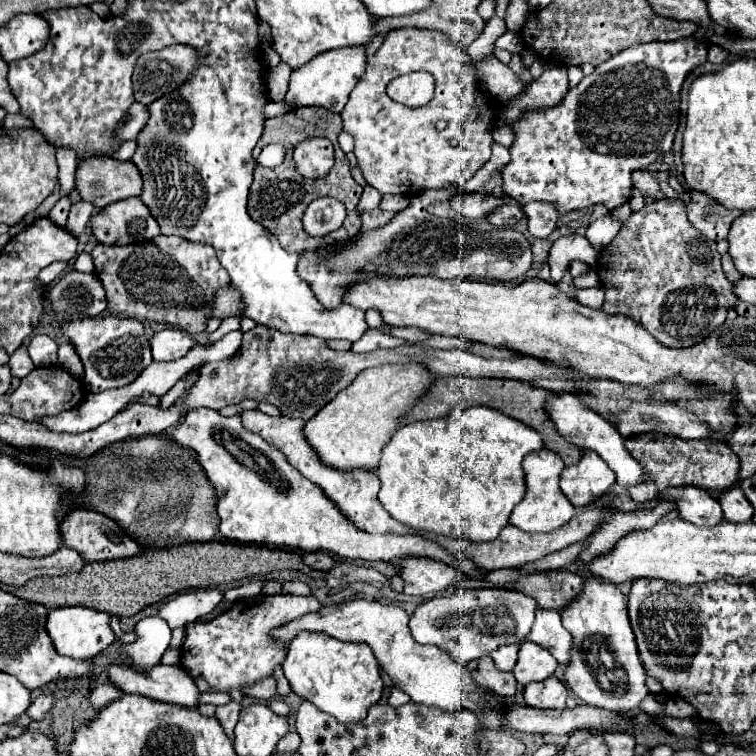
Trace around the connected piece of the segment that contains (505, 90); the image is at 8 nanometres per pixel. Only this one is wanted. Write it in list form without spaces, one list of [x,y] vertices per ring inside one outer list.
[[[489,57],[473,65],[475,65],[475,73],[487,83],[491,95],[495,95],[497,99],[511,101],[525,93],[525,85],[519,79],[519,75],[515,75],[507,65],[503,65],[495,57]]]

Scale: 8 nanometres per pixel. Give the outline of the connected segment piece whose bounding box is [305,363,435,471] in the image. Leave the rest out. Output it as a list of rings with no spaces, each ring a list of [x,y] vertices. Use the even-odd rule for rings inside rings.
[[[415,363],[365,369],[365,373],[359,373],[349,387],[345,387],[311,421],[307,421],[305,437],[325,465],[341,471],[375,471],[383,447],[399,427],[399,419],[411,411],[411,407],[417,403],[417,399],[421,399],[421,395],[431,387],[433,381],[435,375]]]

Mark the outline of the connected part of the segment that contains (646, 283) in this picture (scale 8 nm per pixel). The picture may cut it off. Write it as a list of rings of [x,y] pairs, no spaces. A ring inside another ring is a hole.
[[[657,199],[649,205],[645,205],[641,211],[637,213],[631,213],[629,221],[621,227],[621,231],[617,233],[617,237],[601,251],[599,255],[599,261],[597,261],[597,273],[601,277],[601,285],[605,289],[605,303],[603,303],[603,311],[605,313],[625,313],[629,317],[633,317],[639,325],[643,325],[661,345],[665,347],[693,347],[697,343],[701,343],[711,331],[715,331],[727,317],[727,311],[733,307],[733,303],[737,301],[737,297],[733,295],[731,291],[731,283],[727,281],[723,269],[721,269],[721,255],[717,253],[717,247],[715,247],[715,241],[703,237],[687,219],[687,211],[685,211],[685,203],[681,199]]]

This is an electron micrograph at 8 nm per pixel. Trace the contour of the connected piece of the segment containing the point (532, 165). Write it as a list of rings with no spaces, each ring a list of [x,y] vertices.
[[[685,37],[669,43],[655,41],[629,47],[617,53],[617,57],[597,65],[591,75],[583,77],[577,87],[567,91],[559,105],[547,107],[545,111],[525,111],[511,123],[515,133],[515,141],[509,147],[511,161],[501,169],[501,189],[505,197],[511,197],[521,205],[531,201],[553,203],[559,215],[599,203],[613,211],[627,203],[633,189],[631,173],[655,163],[659,155],[671,151],[681,117],[681,85],[697,65],[705,63],[707,47],[707,37]]]

